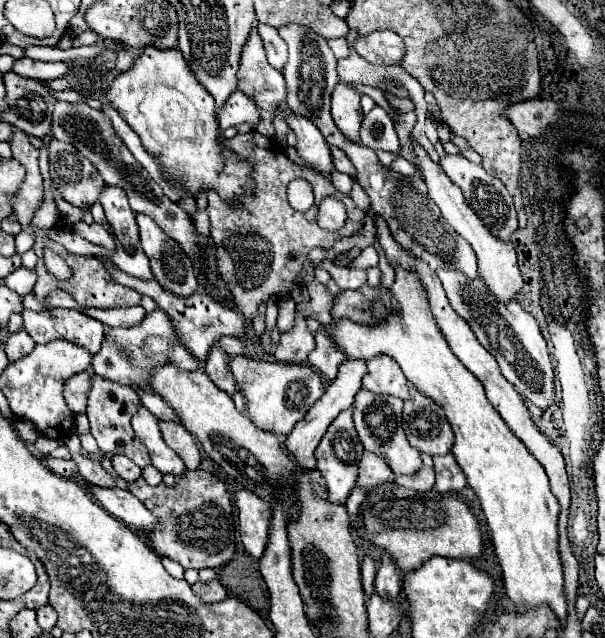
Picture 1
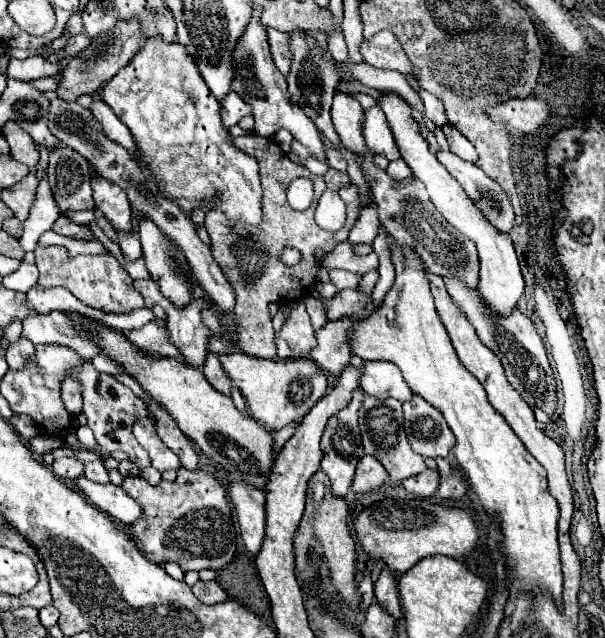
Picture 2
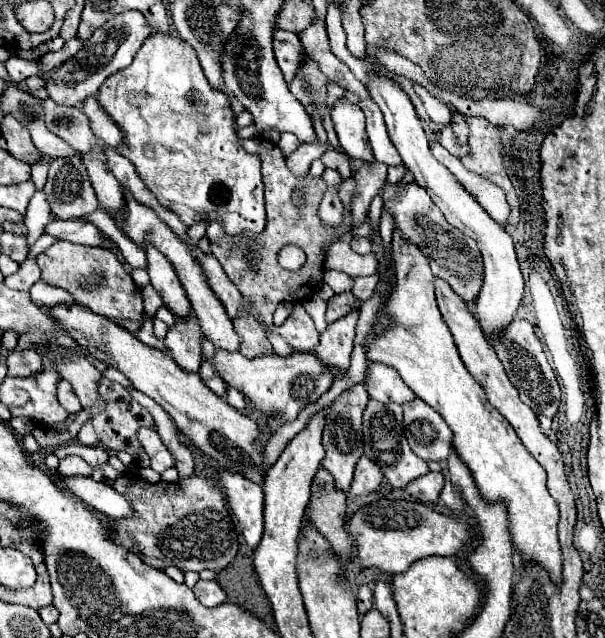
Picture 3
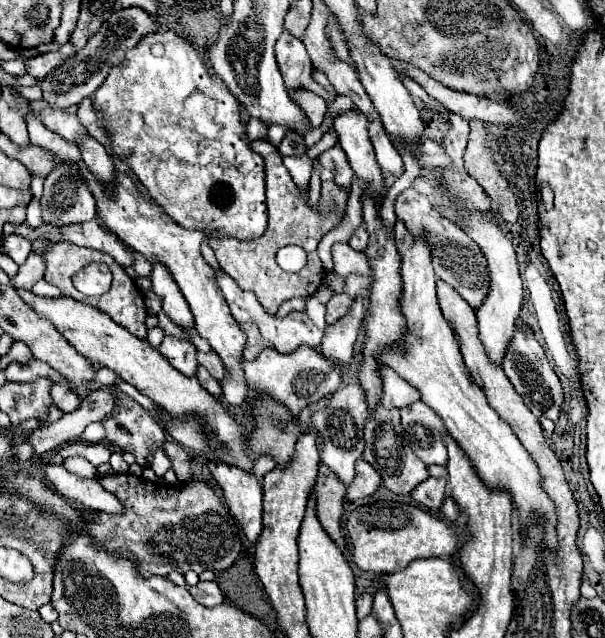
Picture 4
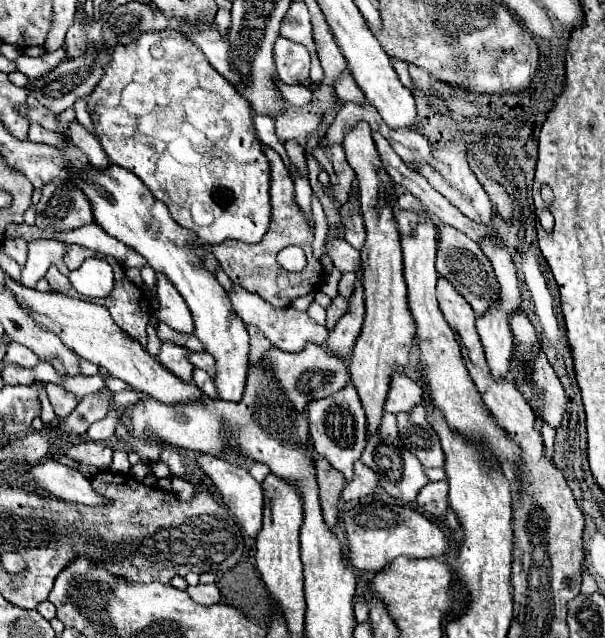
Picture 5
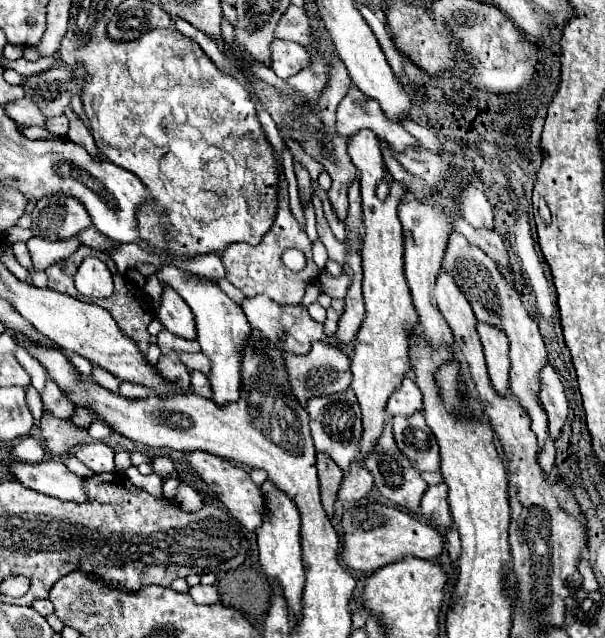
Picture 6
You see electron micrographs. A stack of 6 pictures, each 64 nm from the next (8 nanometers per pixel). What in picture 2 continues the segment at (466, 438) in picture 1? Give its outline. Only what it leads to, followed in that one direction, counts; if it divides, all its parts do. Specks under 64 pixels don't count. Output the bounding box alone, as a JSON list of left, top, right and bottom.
[350,240,562,606]

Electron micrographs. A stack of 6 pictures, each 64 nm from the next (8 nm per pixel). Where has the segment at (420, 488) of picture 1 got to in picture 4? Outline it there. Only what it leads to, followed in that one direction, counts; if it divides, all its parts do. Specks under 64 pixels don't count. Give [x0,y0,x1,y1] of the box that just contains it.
[412,478,446,512]

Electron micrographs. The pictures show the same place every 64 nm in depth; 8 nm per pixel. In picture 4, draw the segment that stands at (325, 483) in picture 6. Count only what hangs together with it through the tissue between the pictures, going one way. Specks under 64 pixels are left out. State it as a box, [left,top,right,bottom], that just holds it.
[314,462,346,544]

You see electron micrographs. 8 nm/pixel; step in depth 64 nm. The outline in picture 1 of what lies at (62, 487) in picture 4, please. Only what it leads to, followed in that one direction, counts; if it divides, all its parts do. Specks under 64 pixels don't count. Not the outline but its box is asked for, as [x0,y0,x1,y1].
[88,484,156,530]

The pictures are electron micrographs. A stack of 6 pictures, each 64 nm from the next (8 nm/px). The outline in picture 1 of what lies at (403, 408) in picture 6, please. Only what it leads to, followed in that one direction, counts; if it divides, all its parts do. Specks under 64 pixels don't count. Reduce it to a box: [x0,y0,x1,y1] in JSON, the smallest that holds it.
[362,356,408,400]

